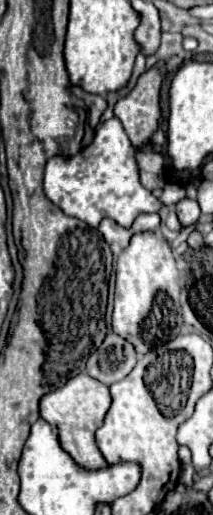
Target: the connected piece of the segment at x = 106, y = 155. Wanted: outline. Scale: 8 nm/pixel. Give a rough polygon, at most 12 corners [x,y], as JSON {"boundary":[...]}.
{"boundary":[[117,118],[71,158],[47,162],[45,194],[97,228],[129,228],[161,202],[139,182]]}

